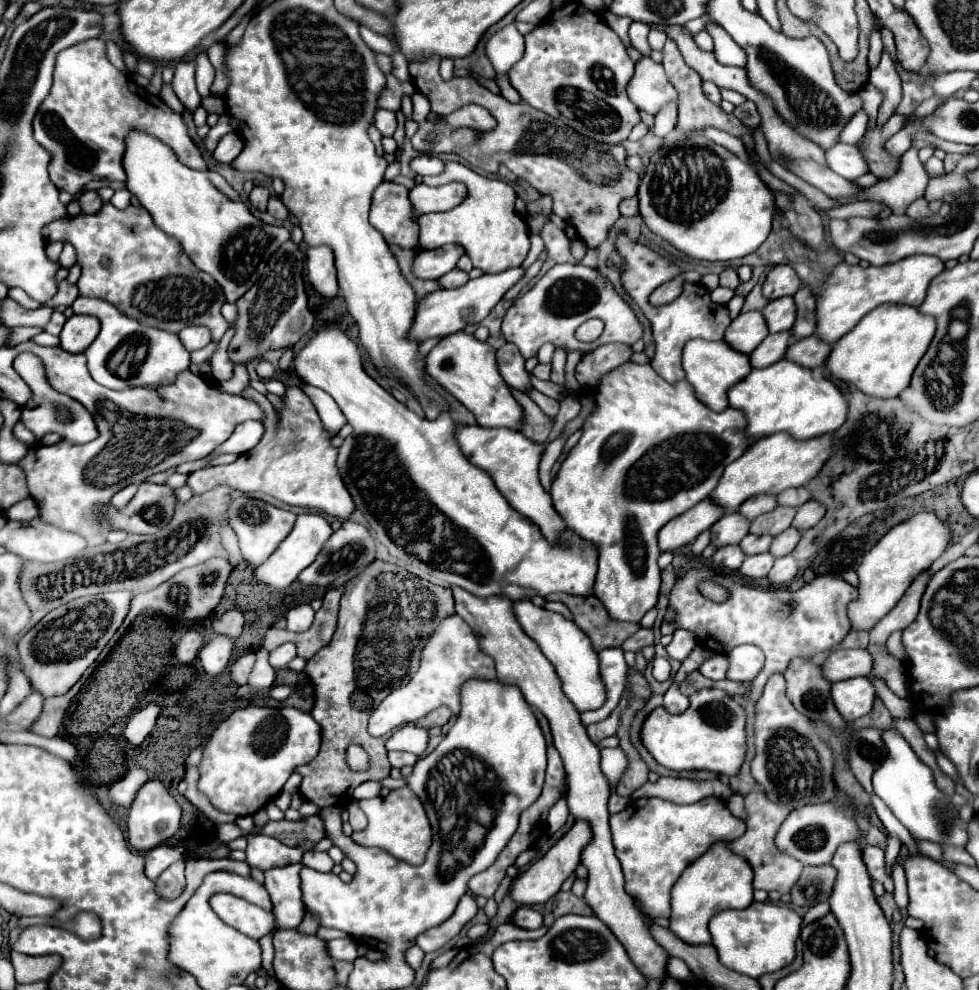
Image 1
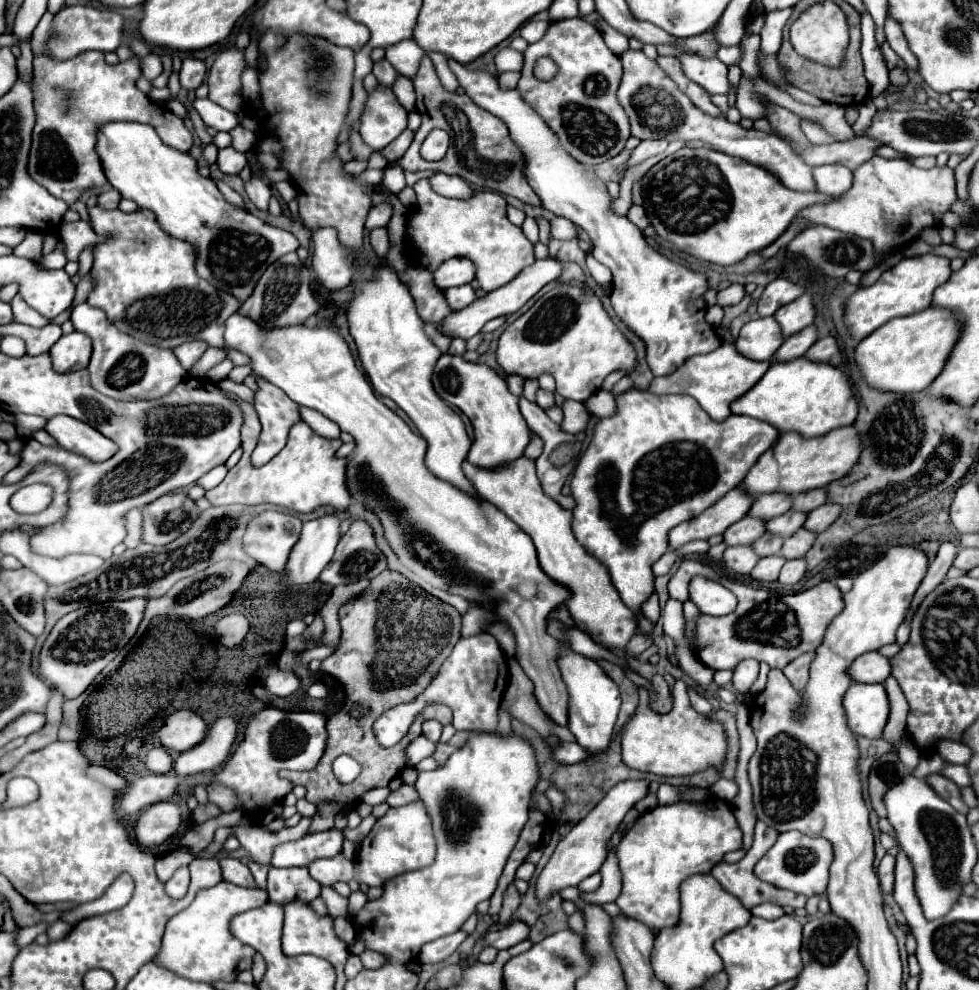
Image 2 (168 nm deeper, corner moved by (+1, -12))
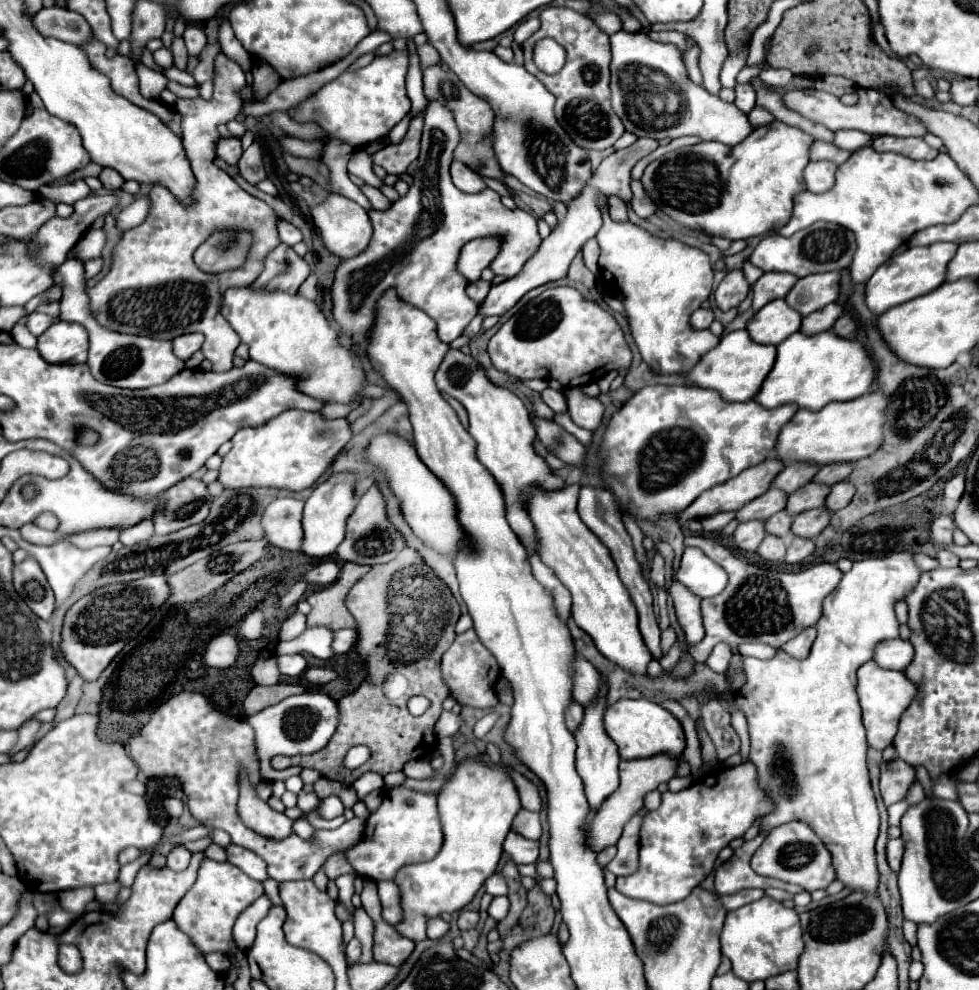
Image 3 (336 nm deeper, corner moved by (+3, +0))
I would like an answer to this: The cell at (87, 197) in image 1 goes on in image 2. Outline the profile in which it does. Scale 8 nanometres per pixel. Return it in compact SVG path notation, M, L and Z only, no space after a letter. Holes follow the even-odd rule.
M110 189L98 197L98 207L110 211L110 209L118 207L118 201L120 201L120 193L116 189Z

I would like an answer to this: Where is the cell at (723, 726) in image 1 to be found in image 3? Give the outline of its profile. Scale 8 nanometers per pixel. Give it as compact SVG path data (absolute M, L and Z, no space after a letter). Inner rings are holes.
M620 699L614 705L608 705L604 711L602 723L604 723L604 731L616 743L622 759L642 759L642 757L656 755L660 751L670 753L672 757L678 757L686 747L680 721L664 707L654 705L652 701L646 701L646 699L636 699L636 701Z

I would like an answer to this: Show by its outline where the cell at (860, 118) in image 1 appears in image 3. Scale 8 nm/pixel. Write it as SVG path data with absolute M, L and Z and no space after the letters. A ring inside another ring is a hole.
M771 67L760 73L760 79L772 87L790 87L793 77L792 72L787 69L773 69Z

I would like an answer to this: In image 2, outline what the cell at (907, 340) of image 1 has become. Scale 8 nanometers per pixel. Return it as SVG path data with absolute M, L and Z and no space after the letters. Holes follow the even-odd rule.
M928 307L922 313L890 319L872 335L862 339L854 351L854 361L870 389L882 393L918 393L926 389L944 367L952 345L960 333L958 319L948 309Z

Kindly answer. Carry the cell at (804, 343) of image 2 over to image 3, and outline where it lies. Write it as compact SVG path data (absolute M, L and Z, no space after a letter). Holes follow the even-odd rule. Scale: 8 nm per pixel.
M830 303L824 309L814 311L808 317L804 317L800 331L802 333L812 333L812 335L820 333L820 331L828 331L836 323L836 319L842 315L842 311L844 309L838 303Z

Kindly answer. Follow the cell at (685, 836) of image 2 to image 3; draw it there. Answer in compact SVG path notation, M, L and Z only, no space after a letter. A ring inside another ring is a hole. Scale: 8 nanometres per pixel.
M750 761L718 771L718 775L704 775L680 793L662 793L662 805L644 817L640 829L640 869L630 877L618 877L616 889L656 905L686 899L712 873L720 849L774 809L776 803L758 785L758 771Z

